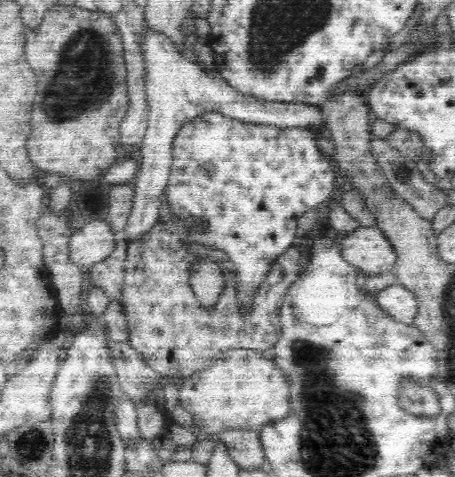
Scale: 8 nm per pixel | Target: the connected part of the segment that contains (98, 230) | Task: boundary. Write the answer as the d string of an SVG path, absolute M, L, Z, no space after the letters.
M89 220L80 223L80 228L72 232L69 240L69 257L76 265L82 268L92 267L96 262L101 262L111 256L115 247L116 233L106 220Z

